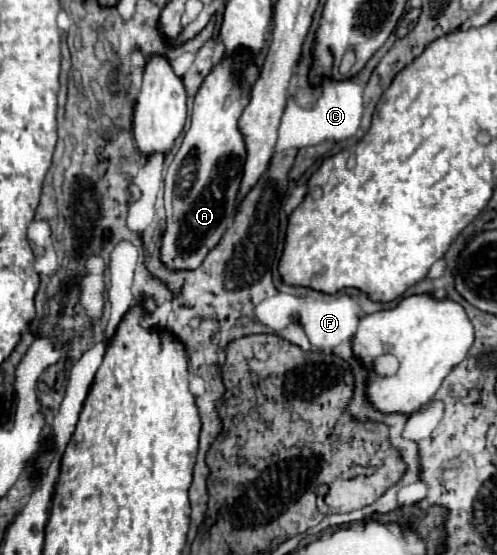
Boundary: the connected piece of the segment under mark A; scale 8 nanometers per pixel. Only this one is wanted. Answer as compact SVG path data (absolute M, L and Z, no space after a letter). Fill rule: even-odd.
M250 53L222 57L204 79L194 99L192 125L166 173L166 229L160 245L160 261L170 271L198 269L208 251L218 245L238 211L238 185L246 157L246 147L238 131L238 119L242 109L248 105L250 85L256 77L258 67ZM234 69L242 71L242 83L236 83L232 73Z

